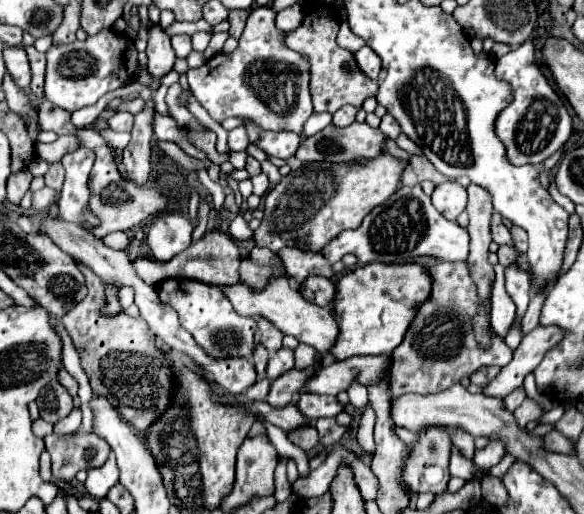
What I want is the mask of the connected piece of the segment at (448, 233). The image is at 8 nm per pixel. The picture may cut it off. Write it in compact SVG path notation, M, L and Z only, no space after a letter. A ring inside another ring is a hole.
M421 185L399 187L385 203L377 205L355 231L343 231L321 251L331 263L353 253L361 263L399 263L413 257L435 257L441 261L467 261L469 233L453 221L447 221L427 197Z

